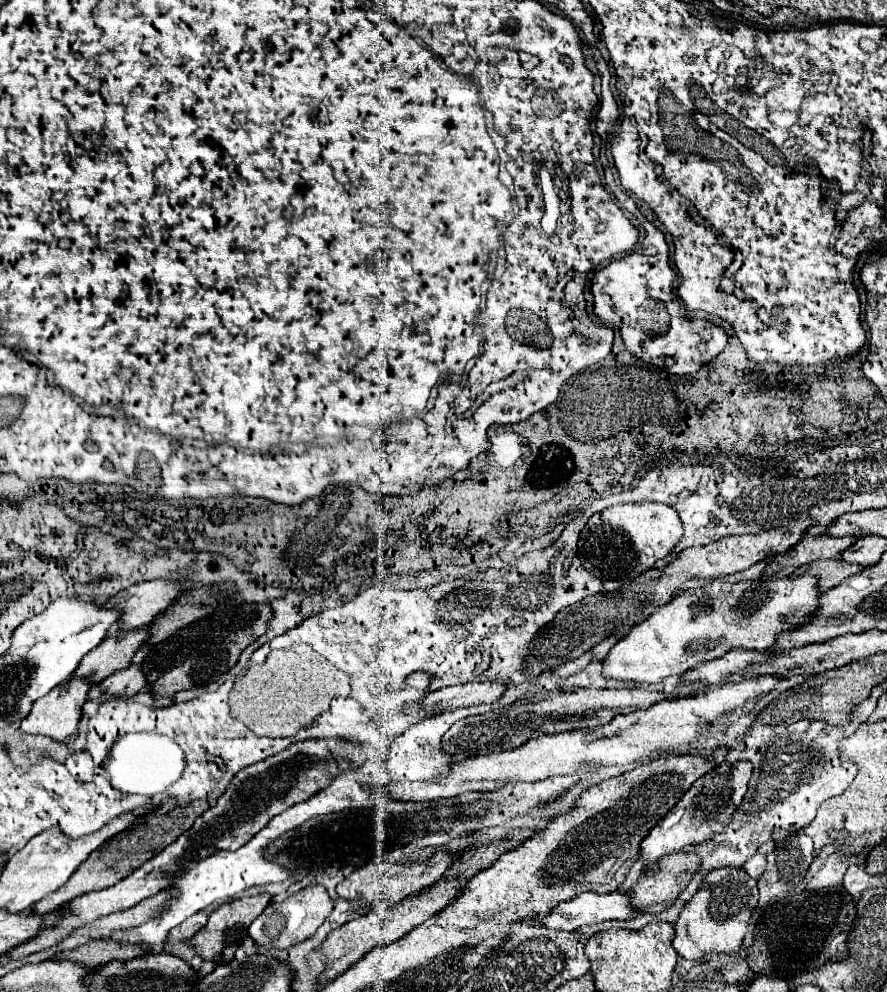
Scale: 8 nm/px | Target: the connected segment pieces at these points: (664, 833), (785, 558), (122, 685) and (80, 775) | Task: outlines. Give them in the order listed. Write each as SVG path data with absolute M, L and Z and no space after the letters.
M739 760L735 764L723 762L709 770L705 776L701 776L693 784L693 788L685 792L685 796L665 814L663 820L655 824L653 832L649 832L649 836L641 842L641 862L645 864L645 868L657 868L657 860L661 856L681 852L685 846L701 844L709 840L713 834L723 832L747 792L751 772L753 772L751 762Z
M807 534L795 548L779 556L777 560L771 562L769 572L775 574L787 574L793 568L799 568L803 564L815 562L819 558L839 558L845 548L849 548L857 538L855 536L843 536L843 538L833 538L833 536L813 536Z
M129 664L123 670L113 672L111 676L107 676L101 686L105 688L107 694L111 696L121 696L121 698L131 698L133 694L137 694L143 686L147 684L147 678L141 670L139 664Z
M87 750L81 752L73 752L67 760L65 760L67 770L81 782L87 782L89 778L93 778L93 760L91 754Z

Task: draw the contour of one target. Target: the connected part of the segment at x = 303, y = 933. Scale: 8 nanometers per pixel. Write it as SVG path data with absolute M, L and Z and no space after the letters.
M311 884L303 890L299 890L297 894L289 896L283 902L271 902L261 916L249 926L249 936L257 942L257 944L265 944L267 948L289 948L305 938L309 938L311 934L315 934L315 930L325 922L325 918L333 912L335 902L331 900L331 896L327 894L327 890L321 884Z

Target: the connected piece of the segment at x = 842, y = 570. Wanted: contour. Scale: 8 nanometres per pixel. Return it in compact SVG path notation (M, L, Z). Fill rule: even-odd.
M825 560L825 564L819 562L819 586L823 592L829 588L841 584L845 578L861 572L863 566L857 564L845 564L843 560Z

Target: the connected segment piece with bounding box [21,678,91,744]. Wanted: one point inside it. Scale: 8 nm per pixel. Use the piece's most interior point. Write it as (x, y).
(57, 715)

